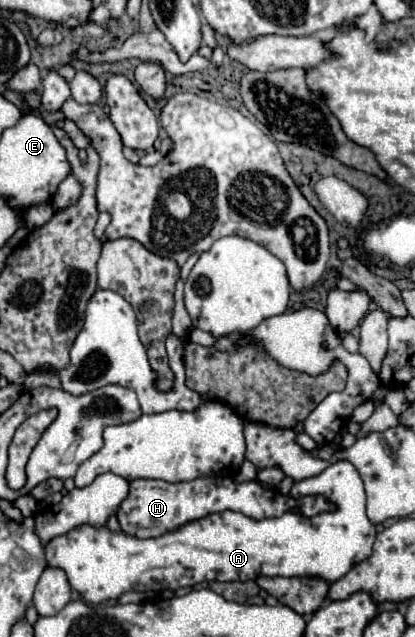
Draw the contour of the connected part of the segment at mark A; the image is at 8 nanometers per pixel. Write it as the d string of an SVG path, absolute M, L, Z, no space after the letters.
M339 460L319 476L295 482L293 490L307 490L309 496L319 494L335 504L335 510L321 512L313 518L289 510L279 518L259 522L241 512L227 510L149 540L139 540L125 532L111 532L105 526L91 528L85 524L53 538L45 546L47 564L61 568L71 588L75 588L85 602L99 604L103 600L117 600L129 590L161 592L165 588L177 590L209 580L245 582L257 576L319 576L333 584L355 564L371 556L377 530L365 514L363 480L351 462Z

